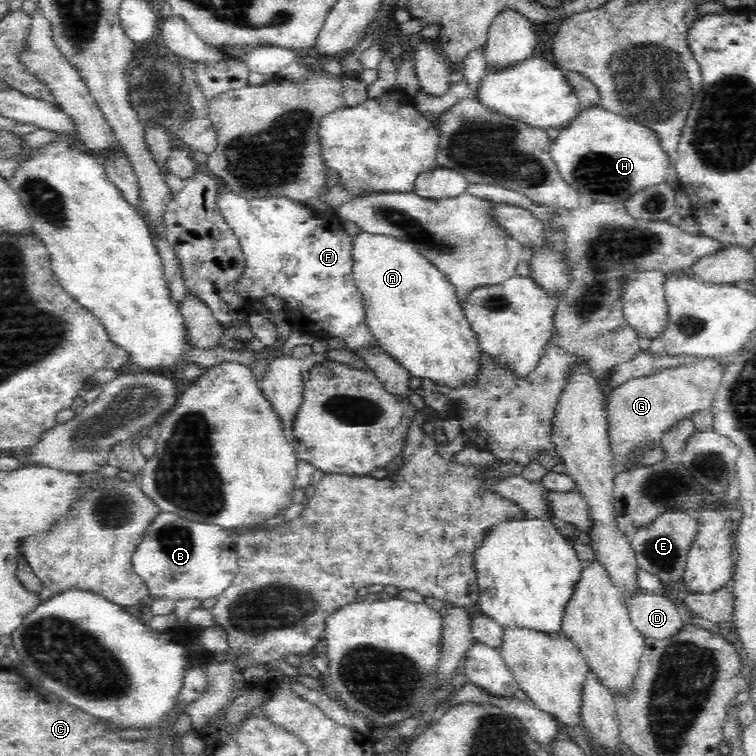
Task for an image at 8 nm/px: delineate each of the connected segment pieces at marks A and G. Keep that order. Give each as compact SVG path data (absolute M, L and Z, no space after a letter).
M362 231L353 238L353 275L363 296L365 317L370 334L378 347L400 363L410 376L426 379L448 390L484 388L489 382L481 372L481 349L478 333L466 318L465 308L456 289L424 255L412 245L391 236L371 235Z
M701 359L691 365L670 366L646 376L634 377L613 388L606 412L615 461L626 457L632 444L659 439L674 424L692 418L696 412L712 408L722 376L716 361Z

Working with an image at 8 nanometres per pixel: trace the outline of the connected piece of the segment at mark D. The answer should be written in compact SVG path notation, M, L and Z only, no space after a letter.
M645 590L629 604L629 617L645 639L672 639L686 626L669 595L652 595Z

